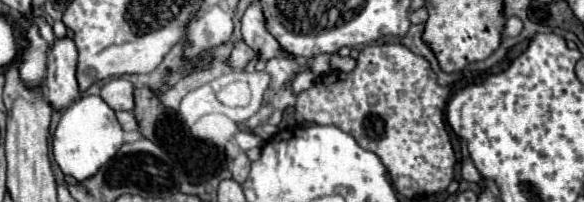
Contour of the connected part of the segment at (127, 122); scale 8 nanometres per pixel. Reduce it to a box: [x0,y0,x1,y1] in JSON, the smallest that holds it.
[117,112,139,132]

